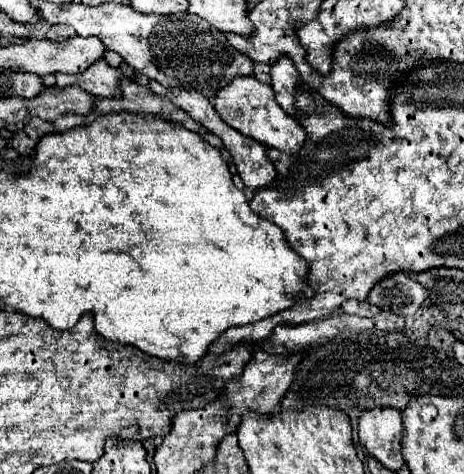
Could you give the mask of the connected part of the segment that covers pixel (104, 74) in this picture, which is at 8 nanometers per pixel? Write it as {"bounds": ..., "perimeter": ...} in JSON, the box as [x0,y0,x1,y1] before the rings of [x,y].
{"bounds":[57,58,123,98],"perimeter":[[[101,58],[101,60],[95,60],[95,64],[87,68],[83,74],[73,74],[73,76],[61,74],[61,78],[57,76],[57,86],[63,88],[69,84],[77,84],[97,98],[121,98],[121,88],[119,88],[121,78],[123,78],[121,70],[109,66]]]}

